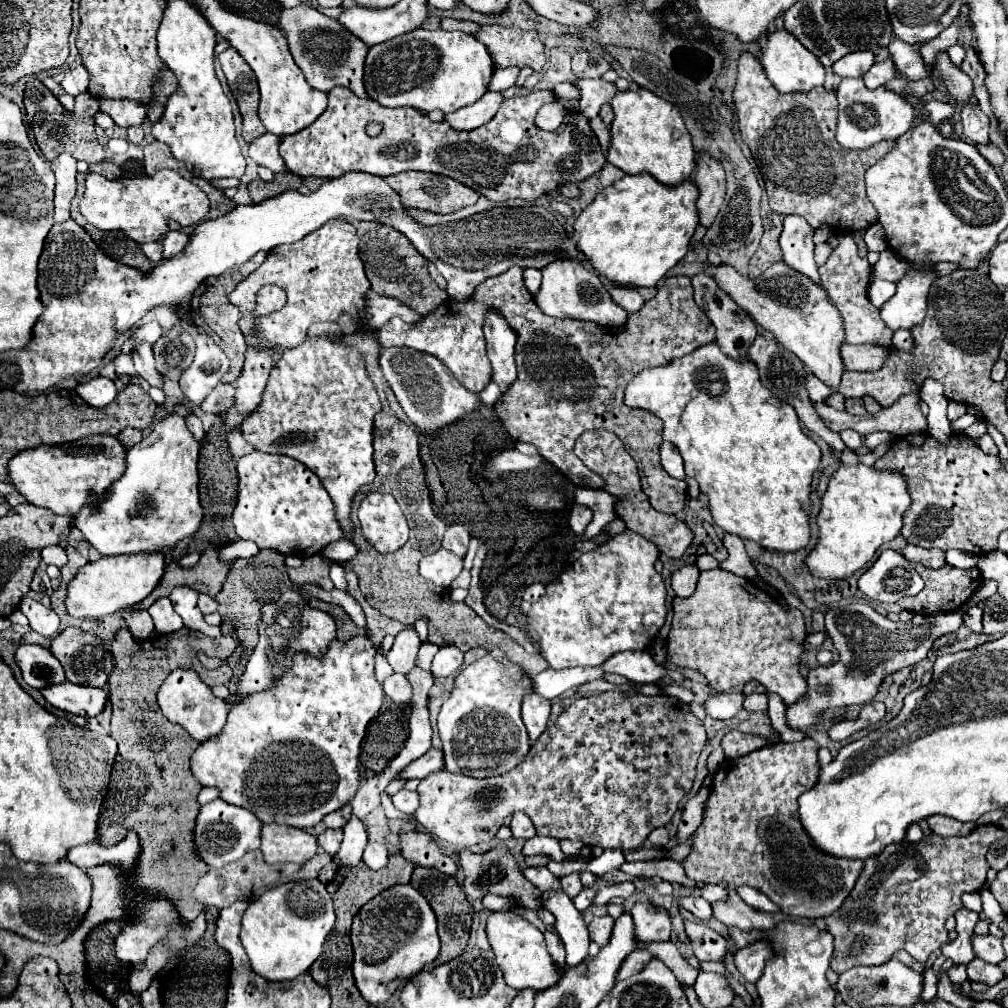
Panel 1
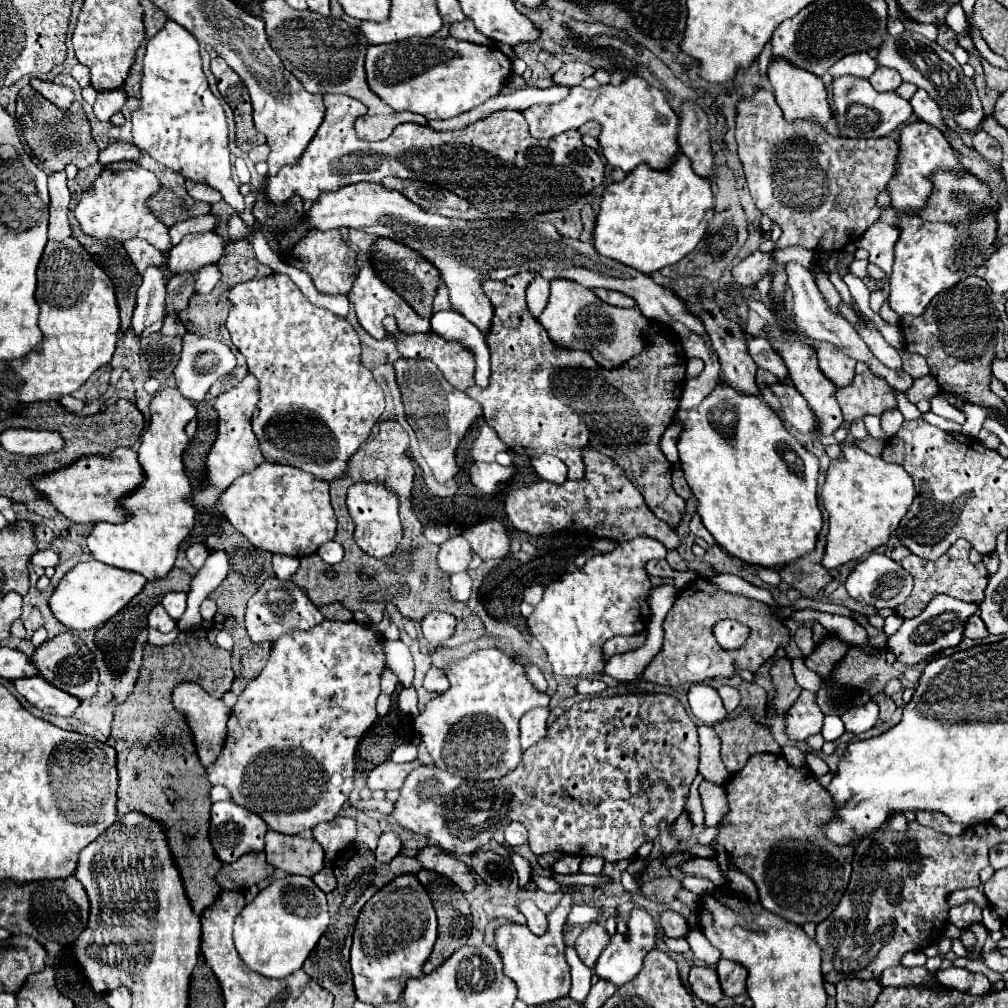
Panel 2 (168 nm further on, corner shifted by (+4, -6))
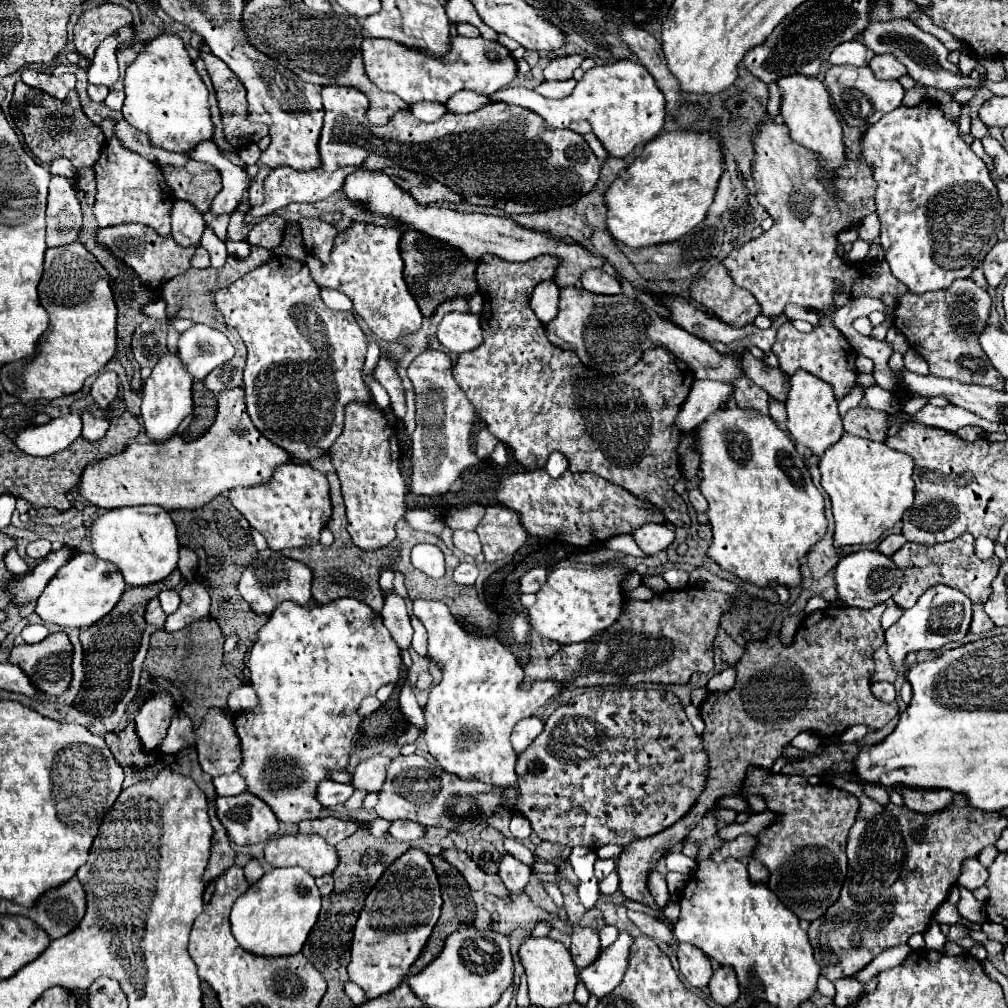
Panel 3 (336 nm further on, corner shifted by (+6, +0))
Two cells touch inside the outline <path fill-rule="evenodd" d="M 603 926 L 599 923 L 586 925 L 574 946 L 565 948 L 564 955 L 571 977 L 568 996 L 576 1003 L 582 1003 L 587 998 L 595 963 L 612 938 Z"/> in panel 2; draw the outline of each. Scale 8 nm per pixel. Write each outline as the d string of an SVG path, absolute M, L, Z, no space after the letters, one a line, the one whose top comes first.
M599 923L586 925L574 944L583 964L592 970L612 938L603 926Z
M567 946L564 951L567 965L570 966L571 988L568 996L576 1003L582 1003L589 994L592 968L583 964L575 946Z

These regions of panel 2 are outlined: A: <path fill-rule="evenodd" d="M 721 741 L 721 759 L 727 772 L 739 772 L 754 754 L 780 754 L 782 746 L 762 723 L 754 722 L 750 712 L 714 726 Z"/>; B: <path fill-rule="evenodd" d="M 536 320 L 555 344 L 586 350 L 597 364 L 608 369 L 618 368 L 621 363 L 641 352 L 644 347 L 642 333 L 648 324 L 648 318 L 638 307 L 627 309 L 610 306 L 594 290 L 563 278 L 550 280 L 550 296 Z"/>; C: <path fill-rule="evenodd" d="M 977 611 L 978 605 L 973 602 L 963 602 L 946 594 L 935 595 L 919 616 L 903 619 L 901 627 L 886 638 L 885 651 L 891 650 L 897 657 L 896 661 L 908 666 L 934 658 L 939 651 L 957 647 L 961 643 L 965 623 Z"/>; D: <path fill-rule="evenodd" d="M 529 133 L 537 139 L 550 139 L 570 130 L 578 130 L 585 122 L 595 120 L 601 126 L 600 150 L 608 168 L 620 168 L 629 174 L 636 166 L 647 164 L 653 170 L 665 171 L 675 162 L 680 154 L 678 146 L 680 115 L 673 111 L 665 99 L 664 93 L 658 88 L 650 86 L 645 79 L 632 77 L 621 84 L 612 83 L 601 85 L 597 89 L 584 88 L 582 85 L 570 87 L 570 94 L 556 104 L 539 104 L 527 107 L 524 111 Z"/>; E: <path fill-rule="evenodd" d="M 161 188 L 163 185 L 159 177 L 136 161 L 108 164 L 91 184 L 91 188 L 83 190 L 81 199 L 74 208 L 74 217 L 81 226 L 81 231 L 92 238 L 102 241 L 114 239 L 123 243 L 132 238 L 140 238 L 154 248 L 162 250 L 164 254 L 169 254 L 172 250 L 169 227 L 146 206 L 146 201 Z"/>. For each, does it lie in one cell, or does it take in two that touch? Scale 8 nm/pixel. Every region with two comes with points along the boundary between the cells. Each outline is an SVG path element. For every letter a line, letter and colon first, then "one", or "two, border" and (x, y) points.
A: one
B: one
C: one
D: one
E: one

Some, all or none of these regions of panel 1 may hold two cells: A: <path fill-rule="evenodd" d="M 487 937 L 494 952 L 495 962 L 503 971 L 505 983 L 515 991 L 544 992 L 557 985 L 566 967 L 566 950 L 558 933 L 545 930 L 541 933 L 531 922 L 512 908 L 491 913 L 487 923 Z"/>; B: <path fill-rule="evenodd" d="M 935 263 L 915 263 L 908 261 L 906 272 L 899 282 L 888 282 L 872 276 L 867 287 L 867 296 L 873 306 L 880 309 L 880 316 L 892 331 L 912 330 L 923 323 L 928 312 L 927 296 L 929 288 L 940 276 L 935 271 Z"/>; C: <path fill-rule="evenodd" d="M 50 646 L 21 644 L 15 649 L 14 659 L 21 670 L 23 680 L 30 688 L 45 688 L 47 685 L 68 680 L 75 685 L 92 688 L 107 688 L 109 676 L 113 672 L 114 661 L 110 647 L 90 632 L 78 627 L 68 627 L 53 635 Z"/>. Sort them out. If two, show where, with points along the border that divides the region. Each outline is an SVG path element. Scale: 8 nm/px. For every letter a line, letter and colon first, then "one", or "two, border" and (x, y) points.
A: two, border (543, 933), (542, 936), (548, 954), (561, 970)
B: two, border (896, 283), (895, 291), (882, 304), (880, 309)
C: two, border (48, 648), (50, 653), (62, 665), (66, 679)

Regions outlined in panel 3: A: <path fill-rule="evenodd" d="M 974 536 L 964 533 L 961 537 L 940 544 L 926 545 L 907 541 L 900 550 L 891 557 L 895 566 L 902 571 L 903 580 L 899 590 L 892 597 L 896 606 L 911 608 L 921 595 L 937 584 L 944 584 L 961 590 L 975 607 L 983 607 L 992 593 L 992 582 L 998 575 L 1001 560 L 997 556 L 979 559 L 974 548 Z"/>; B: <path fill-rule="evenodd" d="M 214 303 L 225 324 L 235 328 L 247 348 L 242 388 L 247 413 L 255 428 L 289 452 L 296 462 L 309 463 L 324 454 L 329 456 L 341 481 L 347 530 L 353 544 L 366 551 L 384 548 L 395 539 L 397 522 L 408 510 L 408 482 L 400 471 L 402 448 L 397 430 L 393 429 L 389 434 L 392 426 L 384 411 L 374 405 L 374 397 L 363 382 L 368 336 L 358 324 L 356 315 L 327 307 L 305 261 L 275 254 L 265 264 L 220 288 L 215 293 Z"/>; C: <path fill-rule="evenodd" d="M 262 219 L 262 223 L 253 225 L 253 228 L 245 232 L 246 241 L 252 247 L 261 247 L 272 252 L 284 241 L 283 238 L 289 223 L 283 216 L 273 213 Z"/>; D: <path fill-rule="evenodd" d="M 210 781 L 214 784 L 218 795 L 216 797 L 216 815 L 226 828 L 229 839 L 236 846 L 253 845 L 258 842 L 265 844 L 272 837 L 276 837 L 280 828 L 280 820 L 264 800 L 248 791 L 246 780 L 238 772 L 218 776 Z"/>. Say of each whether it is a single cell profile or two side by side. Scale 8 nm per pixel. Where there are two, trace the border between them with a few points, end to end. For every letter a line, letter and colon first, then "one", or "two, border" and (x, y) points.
A: one
B: two, border (372, 402), (352, 401), (344, 408), (342, 430), (327, 450), (327, 453)
C: one
D: two, border (247, 791), (236, 795), (218, 796)

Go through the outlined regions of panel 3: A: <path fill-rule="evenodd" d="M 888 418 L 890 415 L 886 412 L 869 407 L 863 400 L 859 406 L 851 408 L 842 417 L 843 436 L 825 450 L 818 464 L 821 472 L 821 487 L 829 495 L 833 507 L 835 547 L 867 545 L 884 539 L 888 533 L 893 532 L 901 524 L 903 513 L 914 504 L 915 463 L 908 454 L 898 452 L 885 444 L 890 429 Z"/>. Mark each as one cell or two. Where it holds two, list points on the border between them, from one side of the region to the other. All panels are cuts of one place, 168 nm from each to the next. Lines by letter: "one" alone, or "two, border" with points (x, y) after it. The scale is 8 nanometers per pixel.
A: two, border (844, 433), (852, 433), (868, 439), (884, 441)

